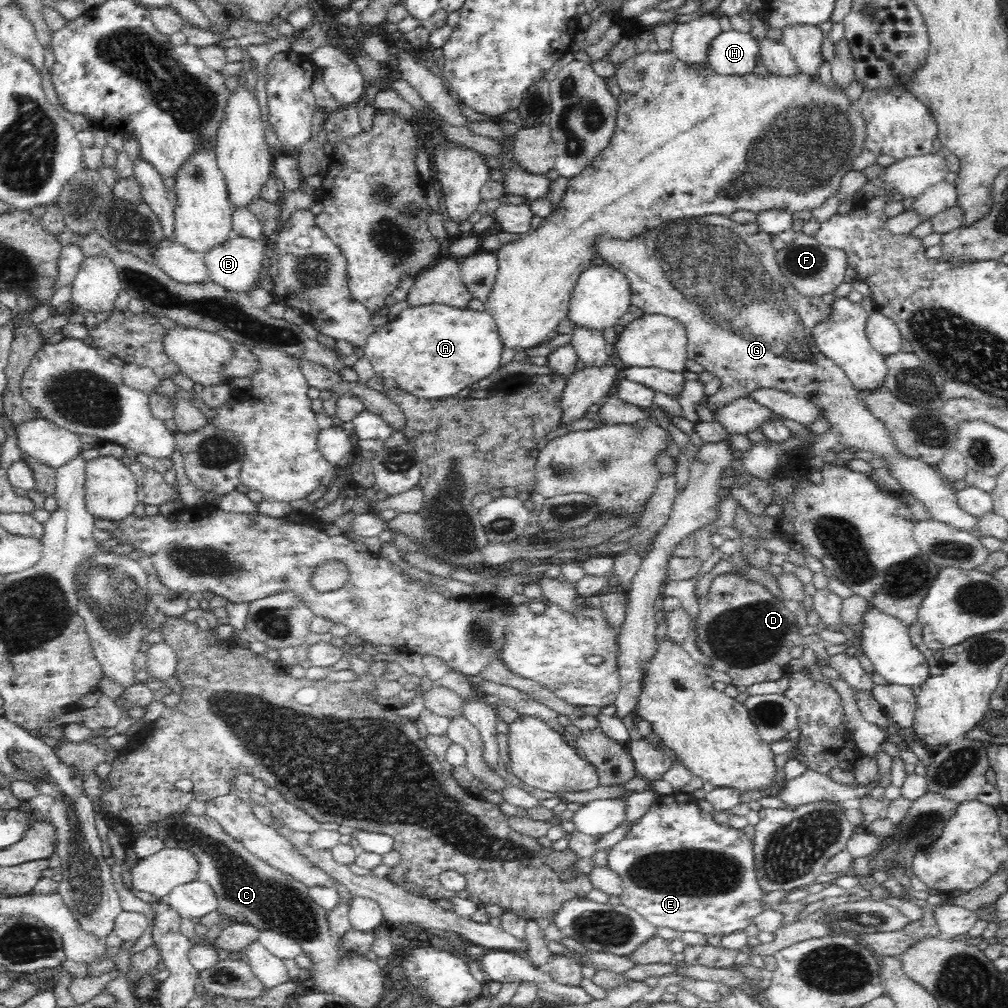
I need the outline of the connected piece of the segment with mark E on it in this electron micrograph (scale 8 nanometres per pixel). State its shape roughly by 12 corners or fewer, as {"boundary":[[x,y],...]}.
{"boundary":[[658,799],[607,865],[621,904],[680,936],[764,910],[752,838]]}

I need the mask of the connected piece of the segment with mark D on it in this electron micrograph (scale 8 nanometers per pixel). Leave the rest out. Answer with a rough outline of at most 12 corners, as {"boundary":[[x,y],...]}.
{"boundary":[[738,573],[696,597],[696,641],[736,687],[803,646],[793,606]]}

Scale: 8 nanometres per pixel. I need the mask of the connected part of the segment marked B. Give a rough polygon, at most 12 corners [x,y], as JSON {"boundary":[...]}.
{"boundary":[[232,235],[203,253],[208,277],[249,293],[269,250]]}

